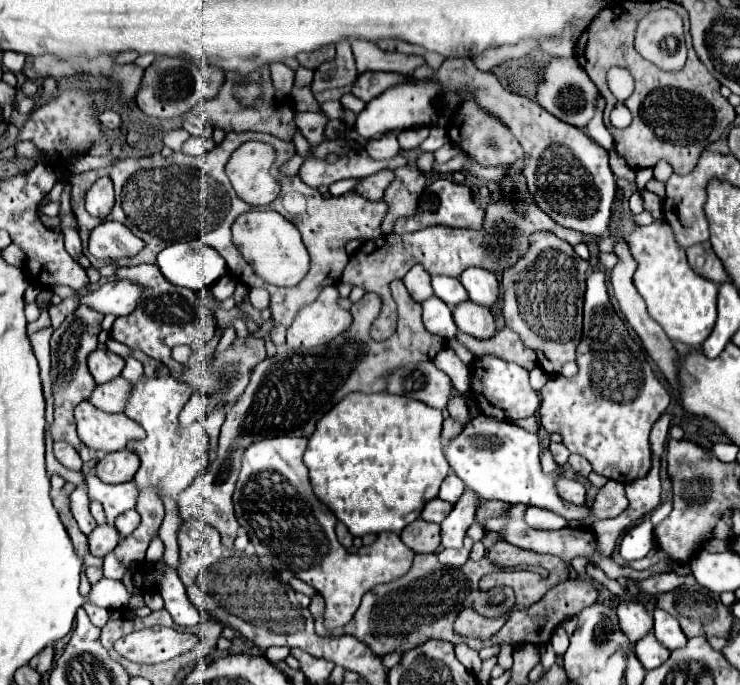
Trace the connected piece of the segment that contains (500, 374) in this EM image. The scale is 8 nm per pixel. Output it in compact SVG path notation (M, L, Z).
M497 356L475 358L475 370L471 370L471 394L475 394L473 398L479 410L483 410L481 414L497 422L517 422L533 416L539 408L539 394L529 386L529 372Z

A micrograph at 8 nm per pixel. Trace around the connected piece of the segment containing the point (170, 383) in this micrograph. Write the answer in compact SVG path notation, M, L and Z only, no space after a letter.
M141 376L137 382L133 382L133 388L131 388L131 394L129 394L129 400L123 412L145 430L145 438L131 440L127 444L127 450L135 452L141 458L141 468L135 474L137 486L141 490L135 510L141 514L141 524L131 536L123 538L115 548L115 556L127 568L131 564L145 560L145 550L163 522L163 502L157 496L157 484L161 482L165 474L171 472L179 454L183 452L183 436L179 432L179 414L183 406L189 402L191 394L193 394L193 388L189 388L189 384L177 382L173 376L161 376L161 378Z

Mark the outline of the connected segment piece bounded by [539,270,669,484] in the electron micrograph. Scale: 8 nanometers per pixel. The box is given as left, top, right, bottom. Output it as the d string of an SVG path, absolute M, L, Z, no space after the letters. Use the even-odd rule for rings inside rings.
M595 270L587 278L583 336L577 346L577 366L579 374L575 378L549 378L549 382L541 390L541 426L549 434L559 432L563 436L563 444L567 446L567 450L587 458L597 474L603 474L605 478L617 480L621 484L629 484L637 478L643 478L651 470L649 432L651 426L659 420L659 416L667 410L669 394L653 374L651 366L647 364L641 346L635 340L631 340L625 322L617 316L607 294L605 274L599 270Z

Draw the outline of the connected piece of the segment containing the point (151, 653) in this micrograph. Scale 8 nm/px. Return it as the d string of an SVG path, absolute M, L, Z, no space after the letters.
M153 626L119 638L115 650L137 664L161 664L193 650L197 644L199 636L193 632L175 632L173 628Z

